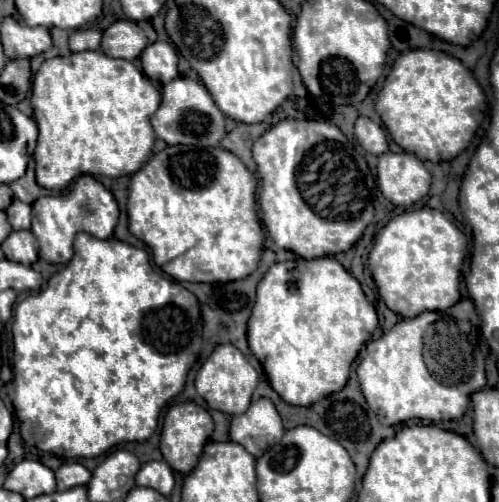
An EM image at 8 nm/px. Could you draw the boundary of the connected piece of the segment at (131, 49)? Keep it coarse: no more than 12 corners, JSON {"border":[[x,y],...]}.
{"border":[[118,20],[102,34],[102,52],[134,60],[148,44],[132,20]]}

